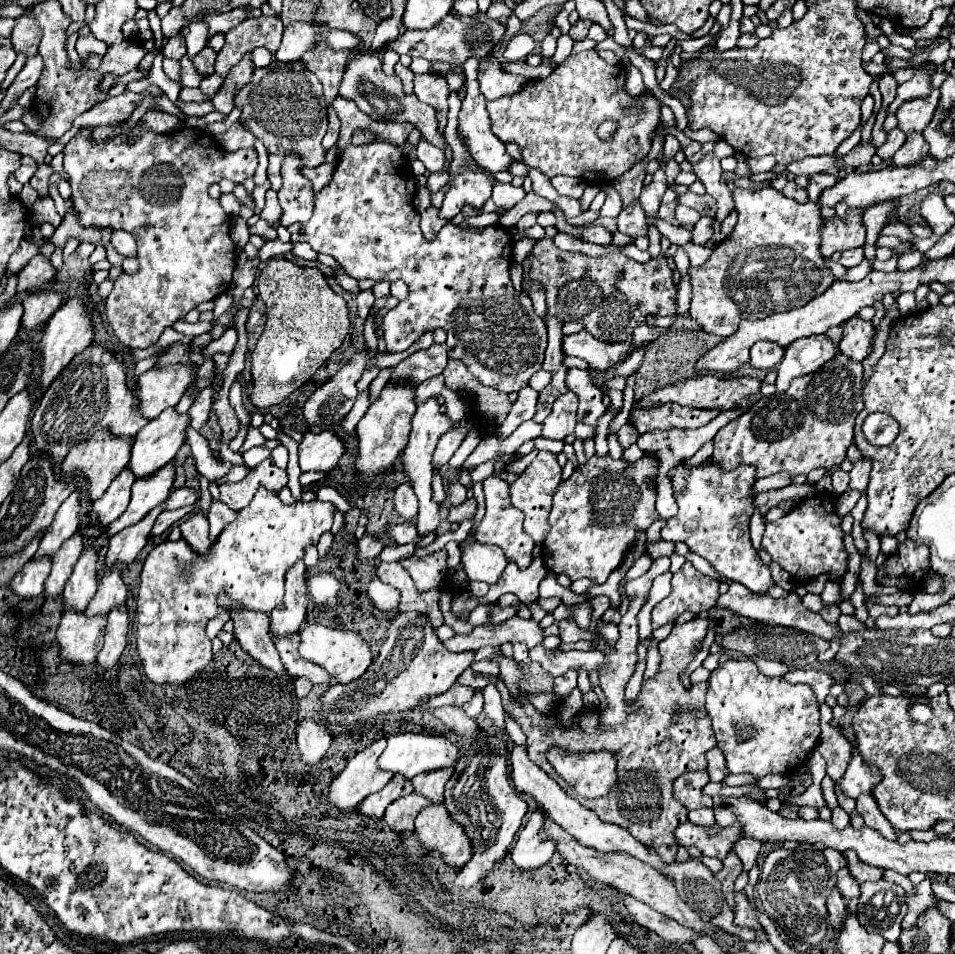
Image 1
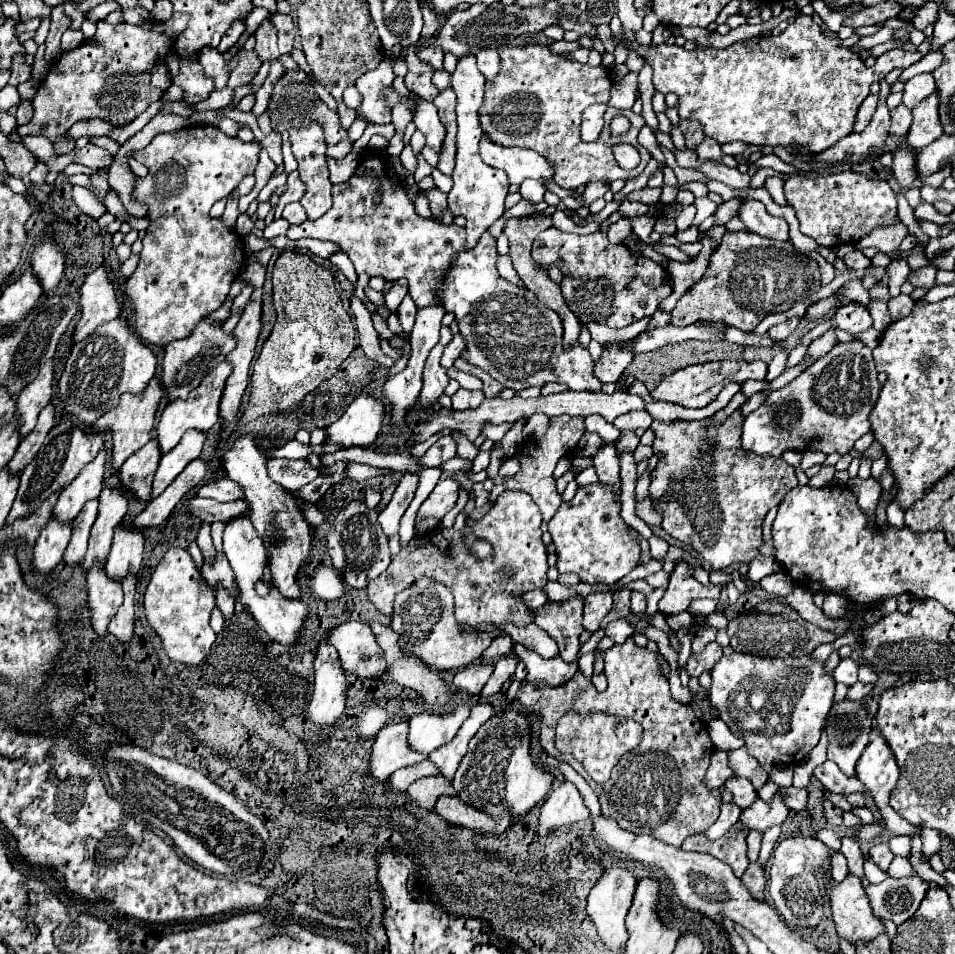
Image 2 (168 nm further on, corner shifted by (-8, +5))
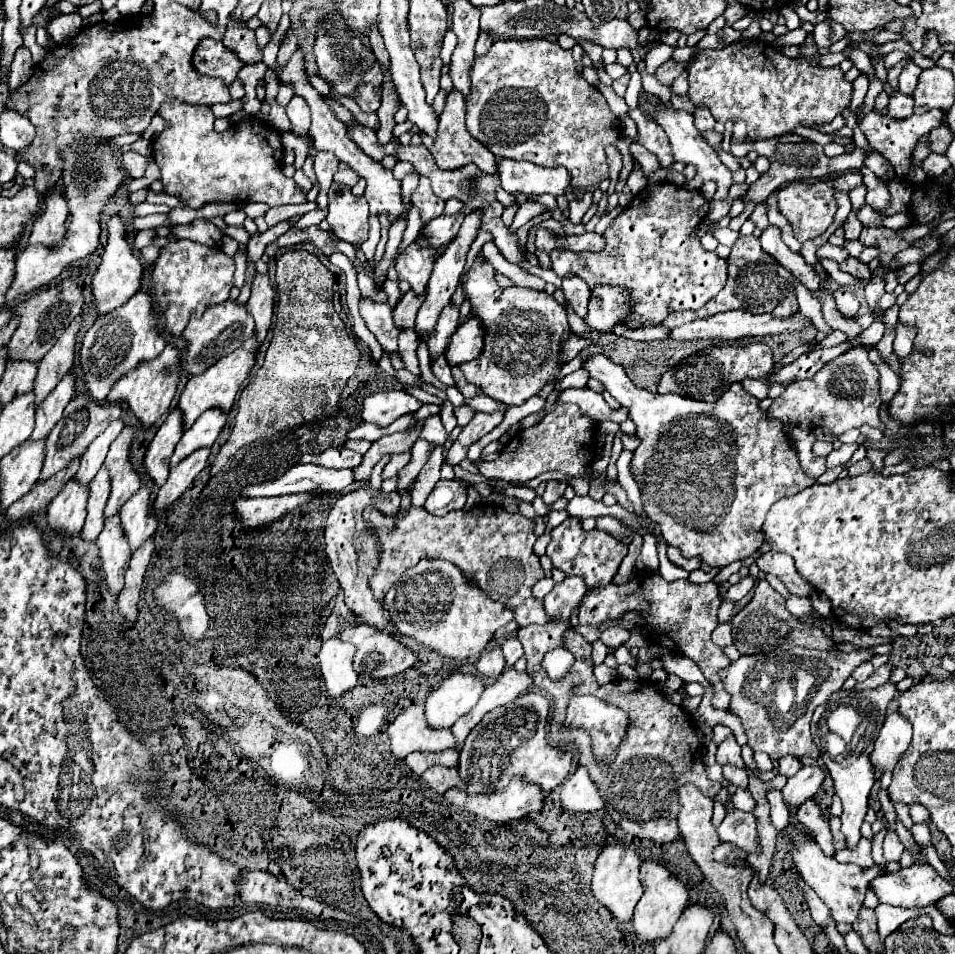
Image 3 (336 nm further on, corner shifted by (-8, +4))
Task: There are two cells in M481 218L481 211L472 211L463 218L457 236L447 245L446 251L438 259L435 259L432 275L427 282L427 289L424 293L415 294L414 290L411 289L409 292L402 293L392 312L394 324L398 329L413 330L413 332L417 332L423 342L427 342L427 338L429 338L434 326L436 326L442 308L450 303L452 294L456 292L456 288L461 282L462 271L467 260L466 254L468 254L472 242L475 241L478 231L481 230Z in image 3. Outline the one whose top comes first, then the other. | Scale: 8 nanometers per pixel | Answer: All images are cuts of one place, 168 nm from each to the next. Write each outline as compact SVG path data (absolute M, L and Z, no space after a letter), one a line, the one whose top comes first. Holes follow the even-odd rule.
M472 211L465 216L457 236L447 245L446 251L438 259L435 259L432 275L427 282L427 296L418 310L415 324L417 335L423 342L427 342L427 338L429 338L432 330L434 330L434 326L436 326L436 321L439 314L441 314L442 308L450 303L452 294L456 292L456 288L461 282L462 271L467 260L466 254L468 254L472 242L475 241L476 235L479 233L478 231L481 230L481 218L481 211Z
M410 289L409 292L402 293L392 312L394 324L398 329L417 332L415 329L417 313L426 296L427 291L422 294L415 294L414 290Z

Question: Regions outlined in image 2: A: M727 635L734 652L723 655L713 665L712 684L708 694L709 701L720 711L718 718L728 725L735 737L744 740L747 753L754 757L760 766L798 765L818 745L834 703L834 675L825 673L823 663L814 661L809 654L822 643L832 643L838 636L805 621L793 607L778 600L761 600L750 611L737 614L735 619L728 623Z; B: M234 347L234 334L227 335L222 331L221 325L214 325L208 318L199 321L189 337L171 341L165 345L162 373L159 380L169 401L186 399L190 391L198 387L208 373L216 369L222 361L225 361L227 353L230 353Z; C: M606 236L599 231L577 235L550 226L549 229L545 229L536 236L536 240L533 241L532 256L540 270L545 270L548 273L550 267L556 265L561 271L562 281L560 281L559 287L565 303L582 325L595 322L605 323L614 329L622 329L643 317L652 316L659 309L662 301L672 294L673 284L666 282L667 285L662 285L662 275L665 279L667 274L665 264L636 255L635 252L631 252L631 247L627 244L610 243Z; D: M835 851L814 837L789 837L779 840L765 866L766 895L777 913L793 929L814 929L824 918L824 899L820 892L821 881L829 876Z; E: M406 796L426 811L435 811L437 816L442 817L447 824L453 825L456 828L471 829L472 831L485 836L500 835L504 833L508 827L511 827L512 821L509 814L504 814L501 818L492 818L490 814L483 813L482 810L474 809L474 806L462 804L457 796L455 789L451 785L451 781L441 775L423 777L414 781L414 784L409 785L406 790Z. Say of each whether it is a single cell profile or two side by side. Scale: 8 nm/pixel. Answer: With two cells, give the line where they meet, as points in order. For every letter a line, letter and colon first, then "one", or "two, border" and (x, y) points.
A: two, border (734, 652), (780, 658), (808, 655)
B: one
C: one
D: one
E: two, border (456, 796), (440, 795), (433, 804), (434, 809)

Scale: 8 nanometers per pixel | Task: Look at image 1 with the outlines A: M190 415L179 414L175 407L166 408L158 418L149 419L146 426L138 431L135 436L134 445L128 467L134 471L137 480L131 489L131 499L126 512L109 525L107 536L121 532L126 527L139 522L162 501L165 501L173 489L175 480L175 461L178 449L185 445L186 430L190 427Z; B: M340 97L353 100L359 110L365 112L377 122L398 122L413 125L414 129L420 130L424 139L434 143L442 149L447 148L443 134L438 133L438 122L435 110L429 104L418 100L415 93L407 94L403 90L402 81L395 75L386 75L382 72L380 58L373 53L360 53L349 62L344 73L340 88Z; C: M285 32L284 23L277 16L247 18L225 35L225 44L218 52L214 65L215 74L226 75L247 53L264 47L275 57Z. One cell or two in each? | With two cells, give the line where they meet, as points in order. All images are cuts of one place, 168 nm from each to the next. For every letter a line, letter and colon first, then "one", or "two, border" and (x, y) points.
A: two, border (173, 459), (148, 476), (137, 478)
B: one
C: one

